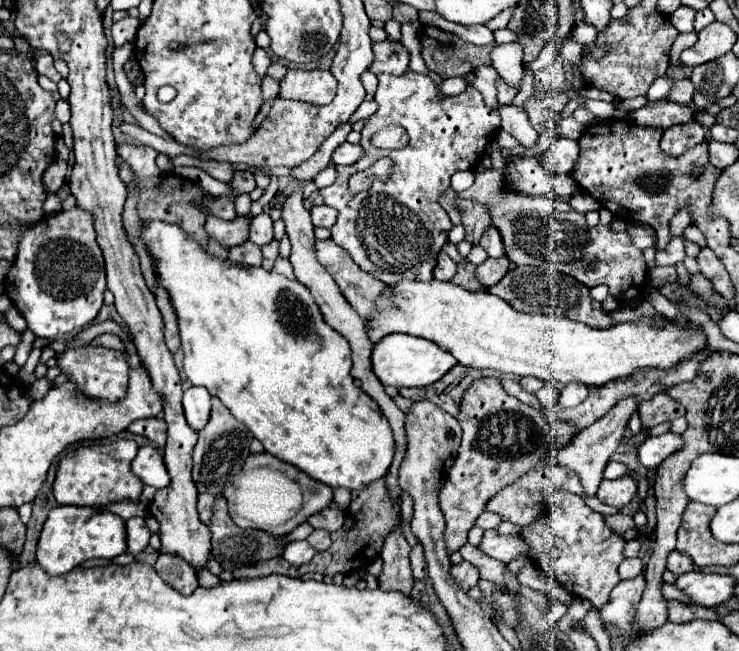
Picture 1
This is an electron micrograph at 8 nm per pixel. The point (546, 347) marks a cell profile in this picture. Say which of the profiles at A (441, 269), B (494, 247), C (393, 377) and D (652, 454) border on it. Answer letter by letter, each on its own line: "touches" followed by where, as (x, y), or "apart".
A: touches (442, 280)
B: apart
C: touches (421, 338)
D: apart

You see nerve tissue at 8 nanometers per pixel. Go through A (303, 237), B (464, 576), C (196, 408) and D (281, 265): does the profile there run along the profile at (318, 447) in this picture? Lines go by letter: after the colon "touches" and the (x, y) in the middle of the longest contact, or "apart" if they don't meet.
A: touches (329, 325)
B: apart
C: touches (204, 387)
D: touches (282, 275)

